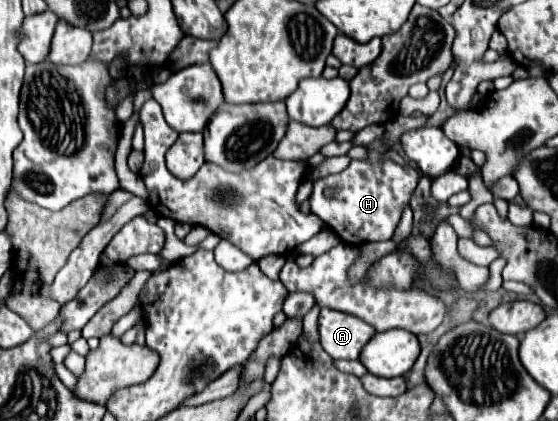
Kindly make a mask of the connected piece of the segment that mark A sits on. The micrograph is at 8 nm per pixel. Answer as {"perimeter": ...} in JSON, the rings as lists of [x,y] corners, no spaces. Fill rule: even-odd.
{"perimeter":[[[322,309],[318,319],[320,345],[332,359],[358,359],[364,345],[376,335],[374,327],[350,313]]]}

